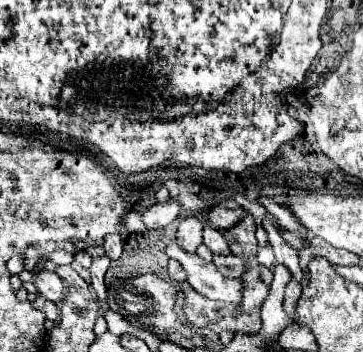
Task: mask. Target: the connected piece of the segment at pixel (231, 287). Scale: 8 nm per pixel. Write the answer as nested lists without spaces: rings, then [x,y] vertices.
[[[170,241],[166,247],[166,253],[176,259],[188,273],[188,283],[194,291],[200,291],[200,295],[224,303],[236,303],[240,305],[240,293],[244,289],[244,283],[240,279],[226,279],[218,273],[214,263],[202,261],[196,253],[190,255],[178,247],[176,241]]]

